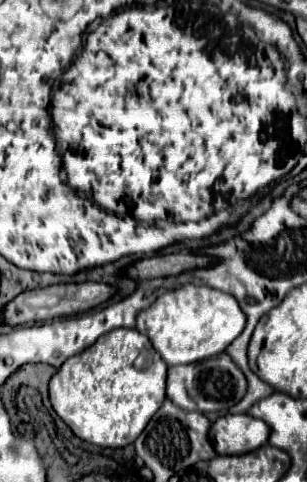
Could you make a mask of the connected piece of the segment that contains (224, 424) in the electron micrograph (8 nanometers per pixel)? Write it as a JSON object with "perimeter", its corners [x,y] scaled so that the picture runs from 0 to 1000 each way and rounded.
{"perimeter":[[[739,857],[687,882],[681,907],[707,944],[792,944],[870,919],[876,886],[831,865]]]}

